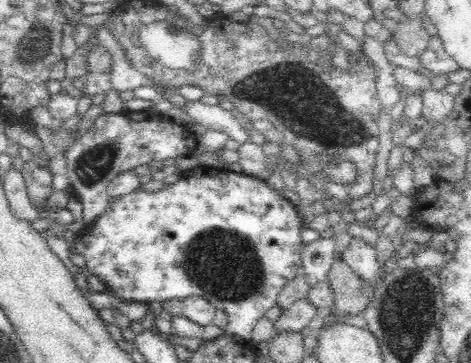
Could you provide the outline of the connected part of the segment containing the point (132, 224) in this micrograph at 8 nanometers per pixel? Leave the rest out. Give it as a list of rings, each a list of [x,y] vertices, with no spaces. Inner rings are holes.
[[[199,165],[199,167],[187,168],[180,174],[178,181],[167,184],[161,190],[154,192],[145,192],[141,188],[126,194],[126,196],[118,196],[111,198],[110,206],[106,211],[95,220],[94,223],[86,225],[74,239],[68,242],[68,248],[72,251],[72,258],[82,266],[87,266],[87,270],[99,280],[102,281],[103,287],[107,292],[112,294],[114,298],[118,298],[120,302],[164,302],[165,300],[183,299],[187,296],[204,297],[212,306],[217,309],[224,310],[228,317],[228,324],[225,328],[225,334],[231,337],[235,342],[251,341],[250,332],[256,324],[256,320],[262,318],[270,308],[277,304],[277,296],[280,294],[284,284],[290,282],[296,276],[296,270],[300,266],[300,246],[302,239],[300,235],[301,227],[304,227],[302,219],[299,217],[301,206],[293,205],[286,199],[282,193],[280,186],[269,180],[257,178],[256,176],[247,175],[244,172],[236,173],[228,169],[220,168],[215,165]]]

